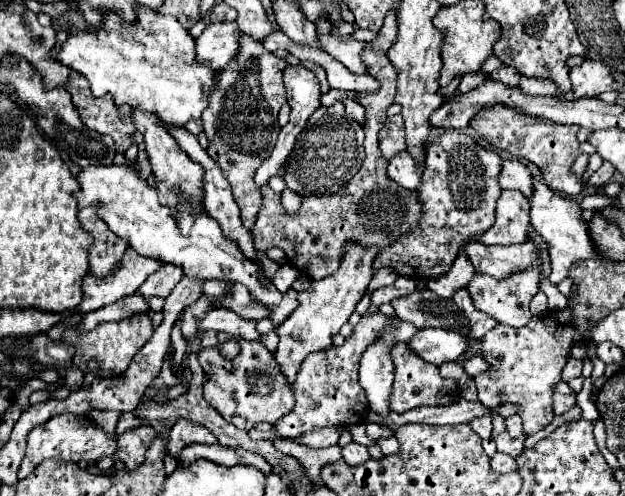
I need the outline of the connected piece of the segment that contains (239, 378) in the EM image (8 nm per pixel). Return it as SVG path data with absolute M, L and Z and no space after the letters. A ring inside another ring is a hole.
M237 339L241 353L235 359L225 359L219 347L207 347L199 353L199 363L209 375L209 381L203 387L207 403L223 415L225 421L233 423L237 429L249 431L259 422L275 425L277 419L287 415L293 409L293 389L275 363L273 353L261 341ZM273 419L273 421L271 421Z

